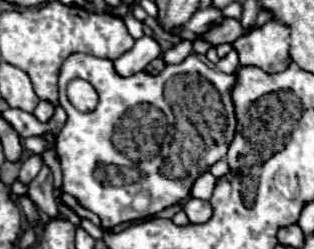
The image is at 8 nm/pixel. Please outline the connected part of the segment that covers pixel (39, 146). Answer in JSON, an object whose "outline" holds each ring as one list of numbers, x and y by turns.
{"outline":[[32,136,32,138,26,138,26,140,24,140,26,150,30,150,30,152,34,152,34,154,40,154,40,152,52,150,52,148,54,148,54,144,56,144,56,140,48,142,46,138,40,138,40,136]]}

